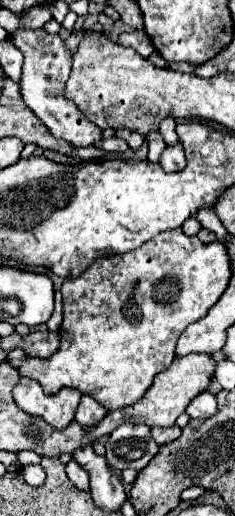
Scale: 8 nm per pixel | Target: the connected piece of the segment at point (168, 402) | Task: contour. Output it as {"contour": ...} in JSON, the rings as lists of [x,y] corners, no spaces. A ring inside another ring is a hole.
{"contour":[[[191,354],[191,356],[181,356],[175,358],[173,364],[161,372],[153,386],[145,392],[145,396],[141,400],[137,400],[131,406],[107,412],[107,416],[103,418],[103,424],[99,424],[99,428],[95,428],[95,438],[99,440],[103,434],[109,434],[111,430],[115,430],[117,426],[121,426],[123,422],[133,422],[133,424],[147,424],[147,426],[173,426],[175,420],[185,412],[185,408],[189,406],[189,402],[205,392],[211,384],[215,372],[215,360],[211,358],[211,354]]]}

